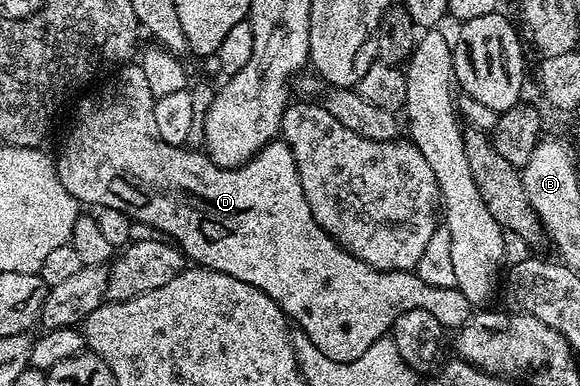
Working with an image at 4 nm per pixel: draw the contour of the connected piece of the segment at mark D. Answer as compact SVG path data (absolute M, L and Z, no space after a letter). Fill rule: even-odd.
M125 63L117 71L118 73L113 77L113 82L102 93L97 93L94 97L85 97L78 103L77 114L73 117L73 126L70 127L69 134L66 135L65 142L61 145L61 150L55 153L57 174L63 187L67 187L69 194L82 206L105 206L123 211L136 224L148 225L150 230L160 231L166 238L172 239L180 247L186 258L190 262L196 263L200 268L214 269L220 273L231 275L248 285L254 285L256 289L266 293L285 312L290 322L300 332L305 333L307 339L311 339L311 343L315 343L315 347L319 347L319 351L323 351L323 355L328 357L338 359L361 357L363 351L367 351L367 347L371 347L371 343L375 343L392 330L395 319L399 319L399 315L403 315L403 311L423 309L430 304L431 286L423 283L423 279L419 279L416 272L403 269L376 269L365 263L363 259L348 253L332 235L323 231L323 227L319 225L315 215L311 213L311 207L307 203L307 195L303 195L303 183L299 183L299 171L295 167L295 155L284 140L274 139L269 144L264 145L250 161L236 165L234 169L225 169L222 165L216 165L208 153L204 151L196 153L195 150L189 149L190 147L163 143L163 139L159 139L159 131L155 127L155 98L150 88L147 87L146 76L141 70L140 64Z

